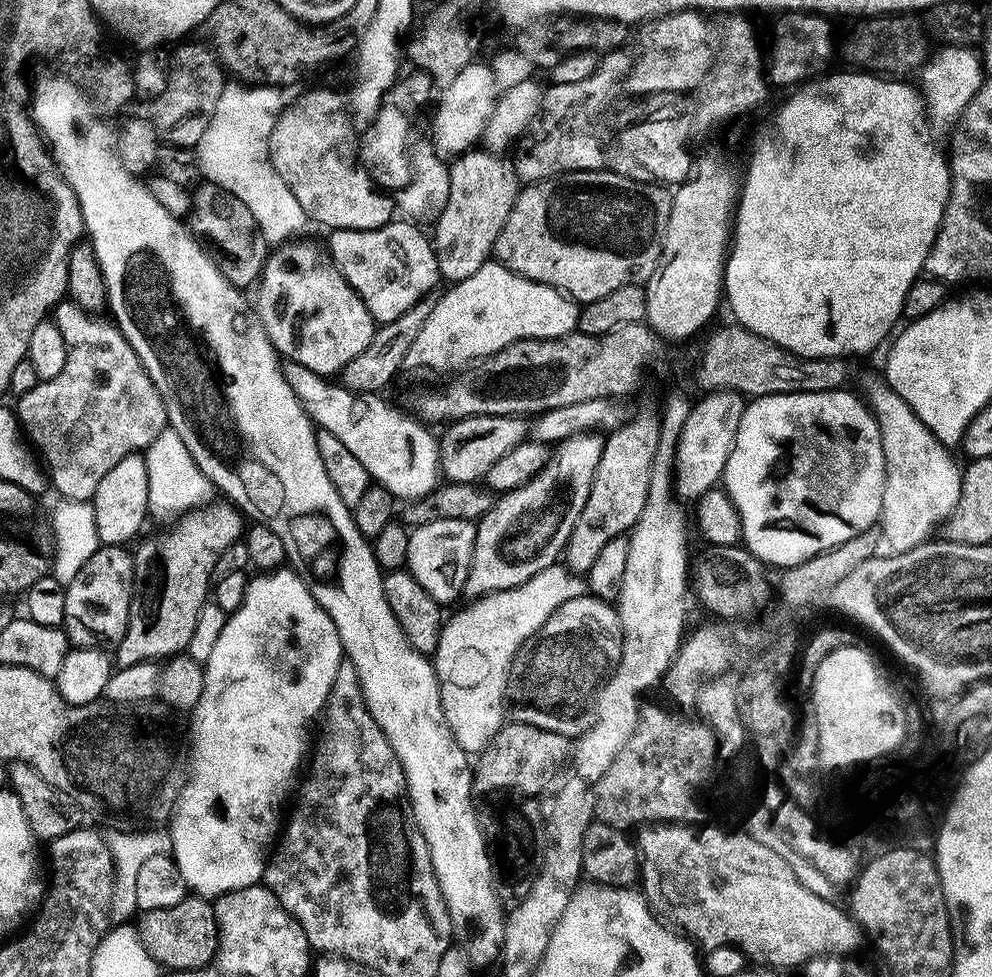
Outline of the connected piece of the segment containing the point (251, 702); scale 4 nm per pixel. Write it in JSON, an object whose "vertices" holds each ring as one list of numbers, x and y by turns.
{"vertices":[[277,570,277,571,269,571,267,574,257,575,257,580,253,579,251,583,249,583,248,589,246,590,245,600,242,602,239,610,232,615,227,617,227,624,225,629,222,630,221,637,218,638,218,644,214,648,214,654,210,655,210,660,204,669,204,693,202,694,202,702,199,706,196,707,196,711,194,713,194,719,196,719,196,725,191,725,190,728,190,771,188,773,188,784,182,790,182,794,180,795,180,800,176,803,176,811,170,821,170,829,172,828,172,849,170,849,171,855,174,857,176,865,178,866,178,870,180,871,180,876,184,879,184,883,188,885,189,889,197,897,200,898,219,898,225,896,226,894,230,894,231,892,237,892,238,890,242,890,243,888,254,888,257,887,263,881,264,878,264,870,268,867,268,861,270,859,270,853,273,851,274,845,278,840,278,833,282,828,282,820,280,824,280,807,283,806,284,803,289,800,293,795,292,792,292,783,297,780,301,775,300,772,300,763,305,763,306,753,310,748,310,740,308,744,308,731,313,728,314,725,323,717,324,709,328,707,328,699,330,698,330,694,332,693,332,687,334,686,334,682,338,678,338,670,346,663,346,657,344,655,344,647,342,646,342,638,338,634,338,626,334,626,334,622,330,618,330,614,326,614,326,610,322,610,322,606,318,606,318,602,314,598,314,594,308,587,306,586,306,582,301,576,296,573,294,570,287,570,288,572,284,572,285,570]]}

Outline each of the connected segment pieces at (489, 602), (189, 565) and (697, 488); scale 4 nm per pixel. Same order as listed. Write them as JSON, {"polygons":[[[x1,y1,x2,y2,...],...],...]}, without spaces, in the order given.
{"polygons":[[[553,566,514,590,489,592,487,596,473,599,469,608,462,609,445,623,434,663,448,725,464,752,483,753,504,729,508,675,525,642,534,638,563,604,585,592,586,584,581,577,569,572,567,567]],[[213,502,187,512,175,521,176,529,161,538,162,592,158,610,154,622,145,633,131,628,124,641,116,648,114,660,119,669,164,662,187,653,198,628,201,610,208,603,212,592,213,571,227,552,236,543,241,543,246,532,246,520,240,509,231,503,223,503]],[[712,390,705,396,708,397,700,405,697,403,693,407,676,450,674,489,681,501,696,502,723,481,728,459,736,445,738,430,742,426,746,400,739,392]]]}

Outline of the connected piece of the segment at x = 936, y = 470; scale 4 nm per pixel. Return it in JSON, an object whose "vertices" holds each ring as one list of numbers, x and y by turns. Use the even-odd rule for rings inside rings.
{"vertices":[[879,378,872,380,862,391,863,399,873,416,876,417,882,446,884,447,884,466,886,475,884,477,884,501,882,502,882,514,878,525,880,538,879,555,899,558,915,548,921,548,923,544,933,539,932,531,939,529,952,515,953,510,960,504,960,494,963,486,961,469,956,469,947,447,941,446,929,429,915,416,910,406,895,393,888,385,887,380]]}

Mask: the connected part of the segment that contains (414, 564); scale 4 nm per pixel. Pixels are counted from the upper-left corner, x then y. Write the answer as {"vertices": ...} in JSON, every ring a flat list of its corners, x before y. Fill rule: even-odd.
{"vertices":[[438,520,415,529,409,535,407,571,441,606,452,604,468,587,468,575,472,569,477,525,473,521]]}

